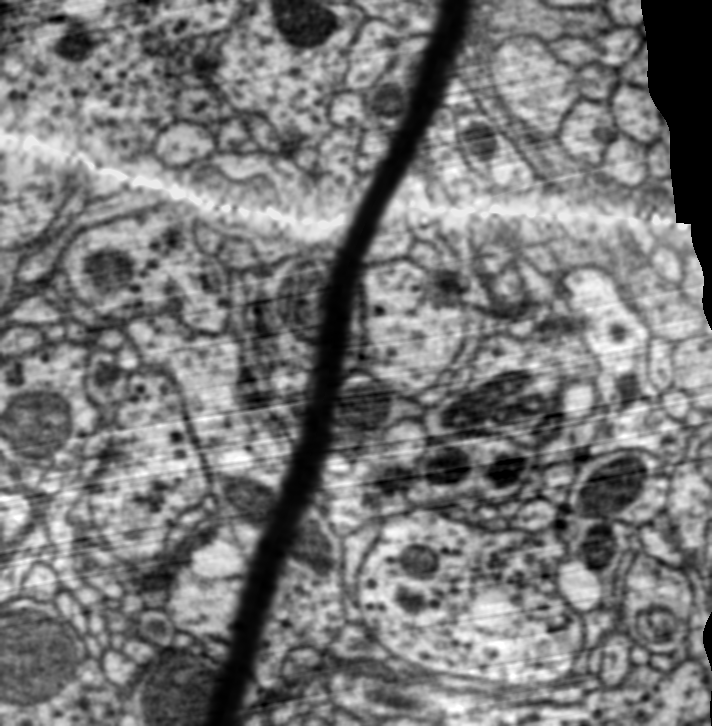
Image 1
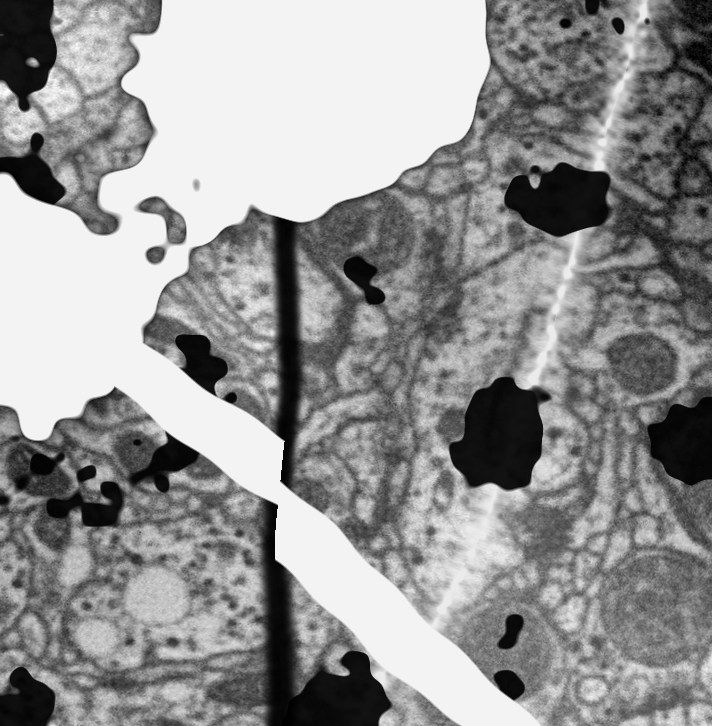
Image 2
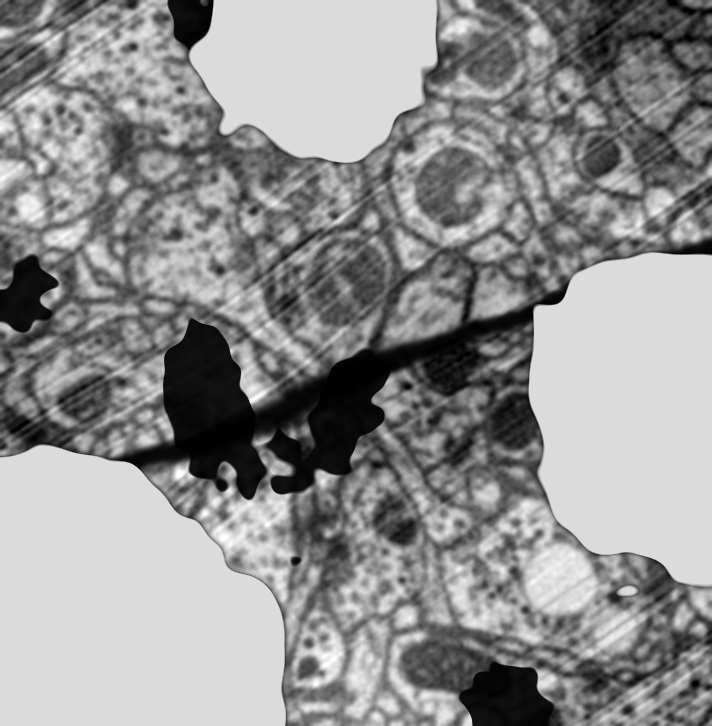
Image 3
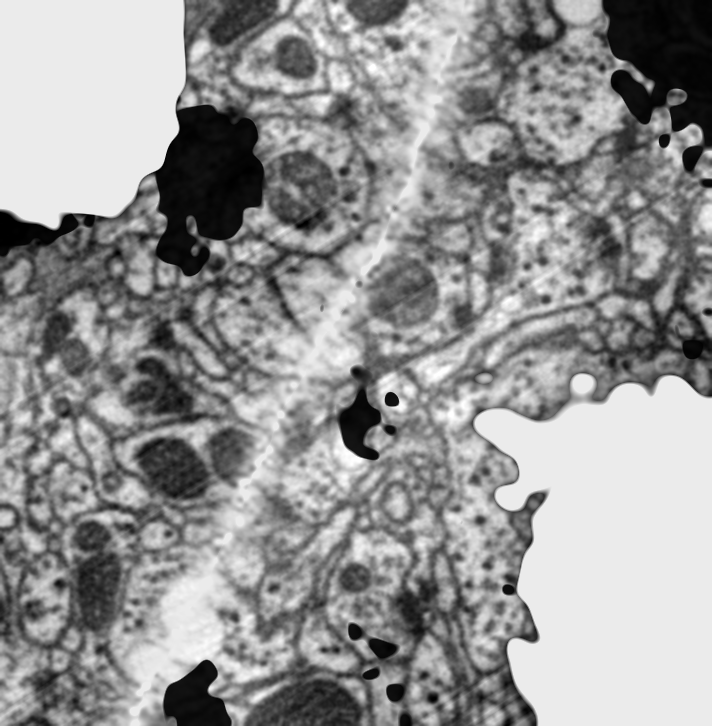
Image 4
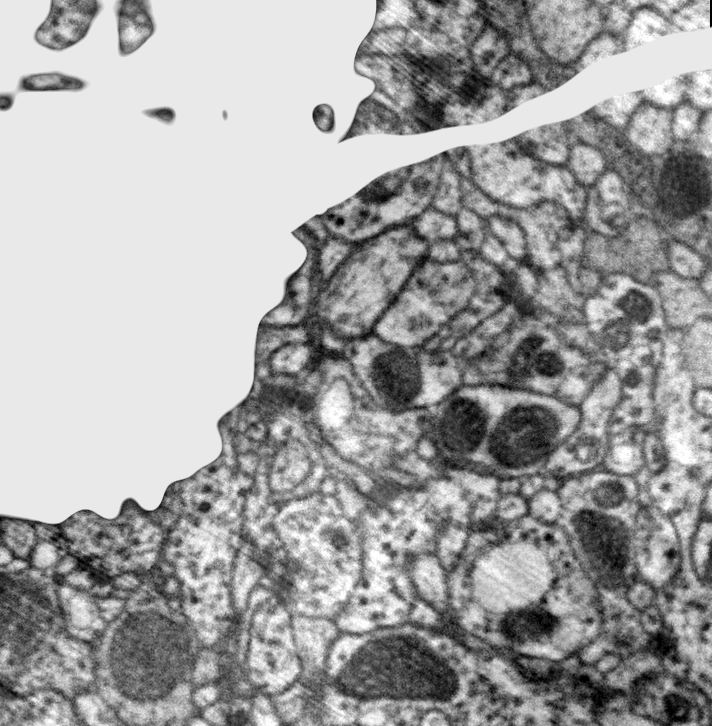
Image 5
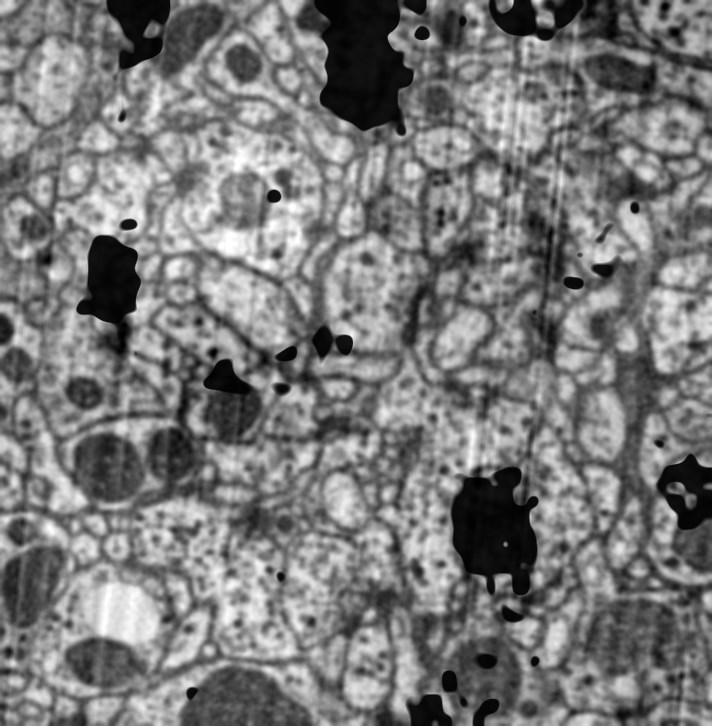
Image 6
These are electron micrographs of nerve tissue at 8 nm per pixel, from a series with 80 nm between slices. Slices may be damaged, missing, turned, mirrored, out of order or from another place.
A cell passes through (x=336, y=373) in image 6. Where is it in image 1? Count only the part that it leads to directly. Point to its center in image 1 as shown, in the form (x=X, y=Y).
(x=149, y=265)

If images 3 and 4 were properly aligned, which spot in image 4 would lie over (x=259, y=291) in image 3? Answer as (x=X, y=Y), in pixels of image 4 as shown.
(x=492, y=293)

